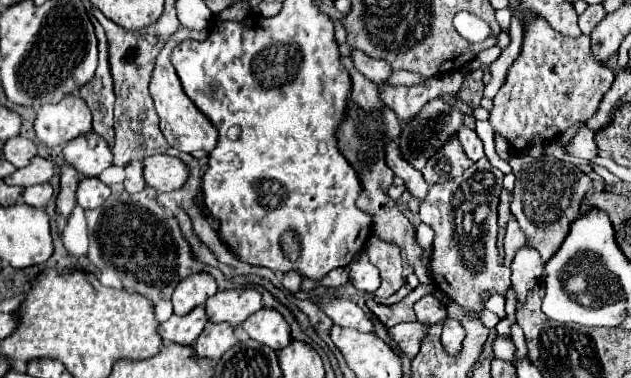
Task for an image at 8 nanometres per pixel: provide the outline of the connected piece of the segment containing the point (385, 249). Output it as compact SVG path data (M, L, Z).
M371 236L367 242L367 256L369 256L371 264L375 264L381 272L381 286L375 292L375 296L387 298L391 294L395 294L405 284L399 246L387 244L387 242Z

